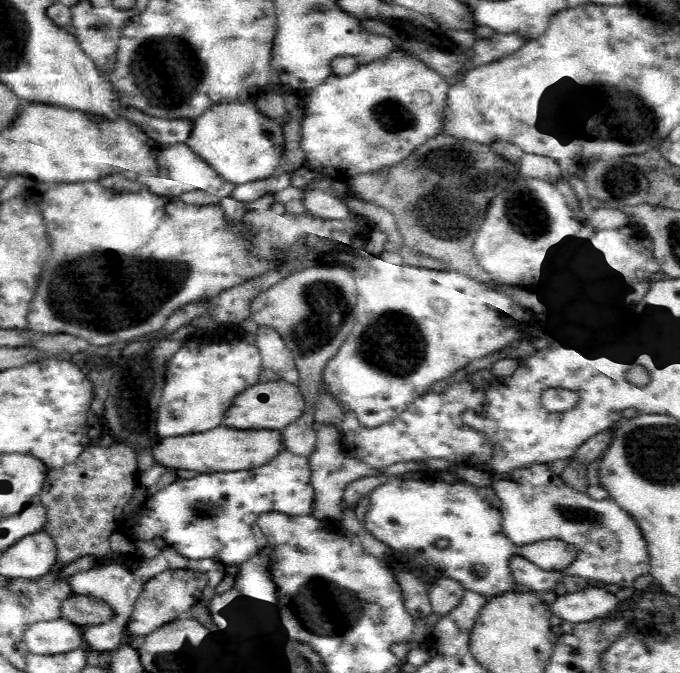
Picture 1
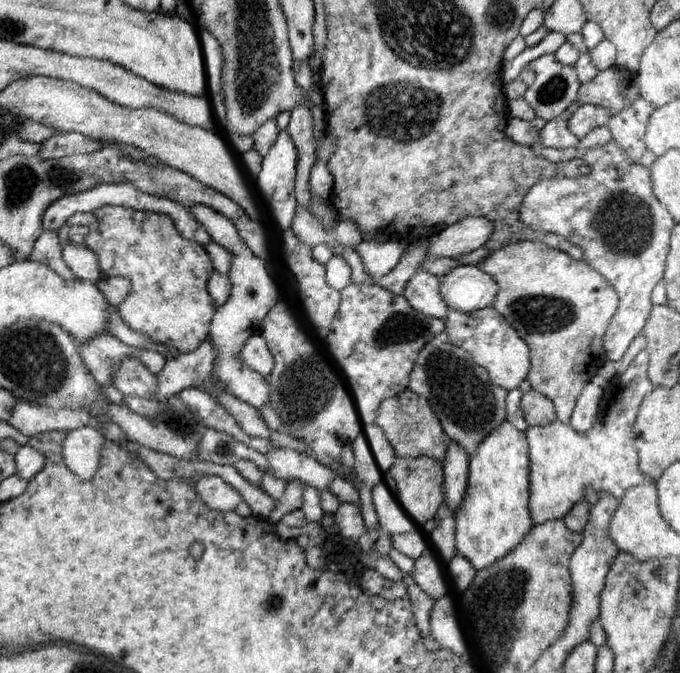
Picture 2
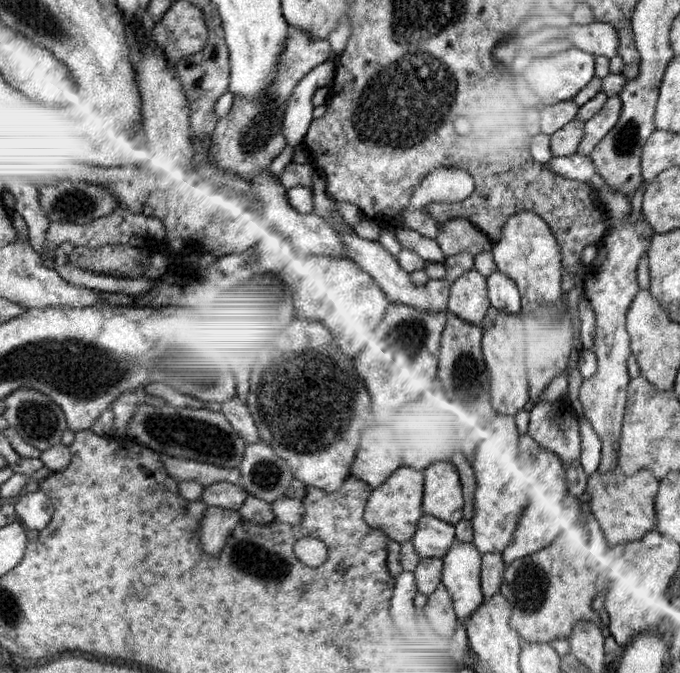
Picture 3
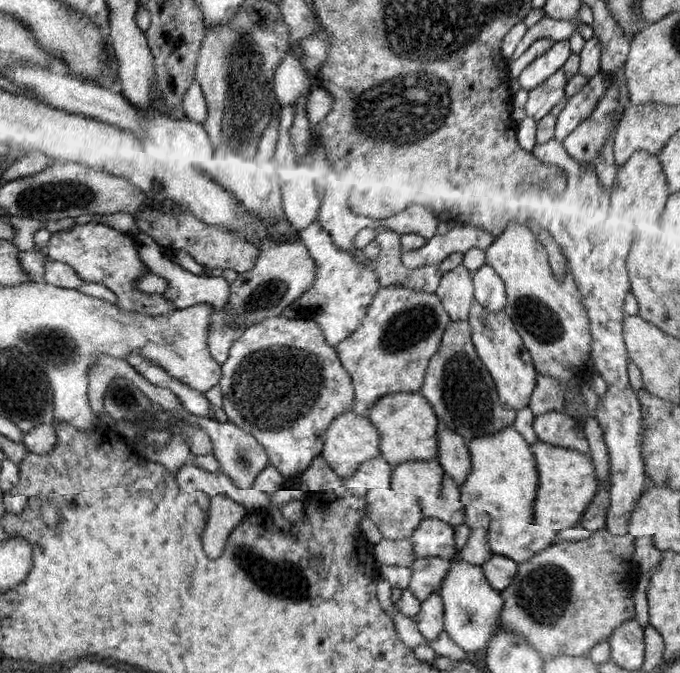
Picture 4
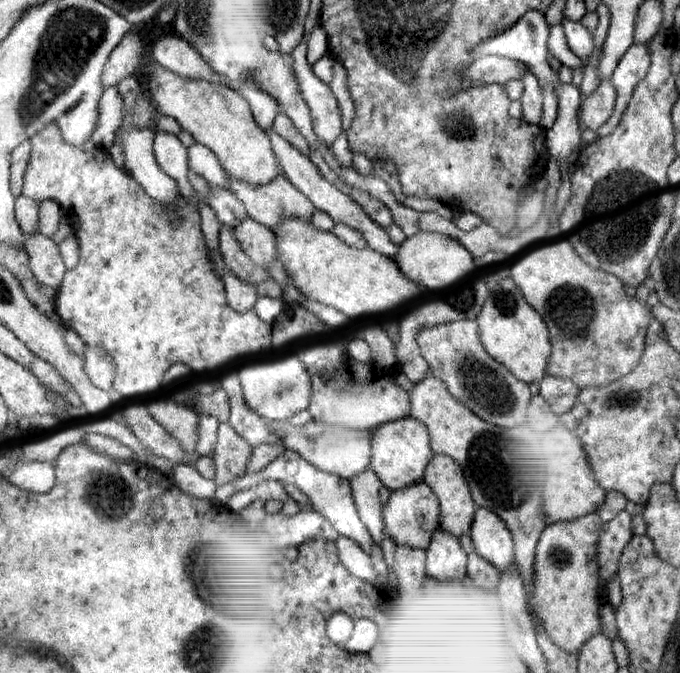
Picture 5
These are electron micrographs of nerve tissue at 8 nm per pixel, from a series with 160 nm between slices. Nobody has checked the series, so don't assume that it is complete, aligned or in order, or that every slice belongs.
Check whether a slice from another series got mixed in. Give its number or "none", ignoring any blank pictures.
1

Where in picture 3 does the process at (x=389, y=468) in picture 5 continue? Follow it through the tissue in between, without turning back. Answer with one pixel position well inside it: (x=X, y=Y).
(x=380, y=455)

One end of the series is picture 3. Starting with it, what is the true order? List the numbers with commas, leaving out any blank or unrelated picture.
3, 4, 2, 5

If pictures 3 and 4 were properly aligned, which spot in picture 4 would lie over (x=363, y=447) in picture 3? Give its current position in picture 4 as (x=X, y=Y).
(x=329, y=431)

